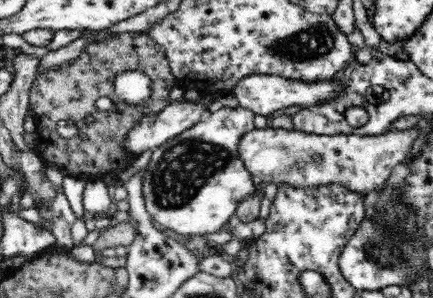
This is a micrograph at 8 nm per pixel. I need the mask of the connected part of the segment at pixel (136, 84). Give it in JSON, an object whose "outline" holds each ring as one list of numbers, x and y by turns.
{"outline":[[140,70,122,72,114,78,114,93,130,105,142,103,150,95,151,81]]}

